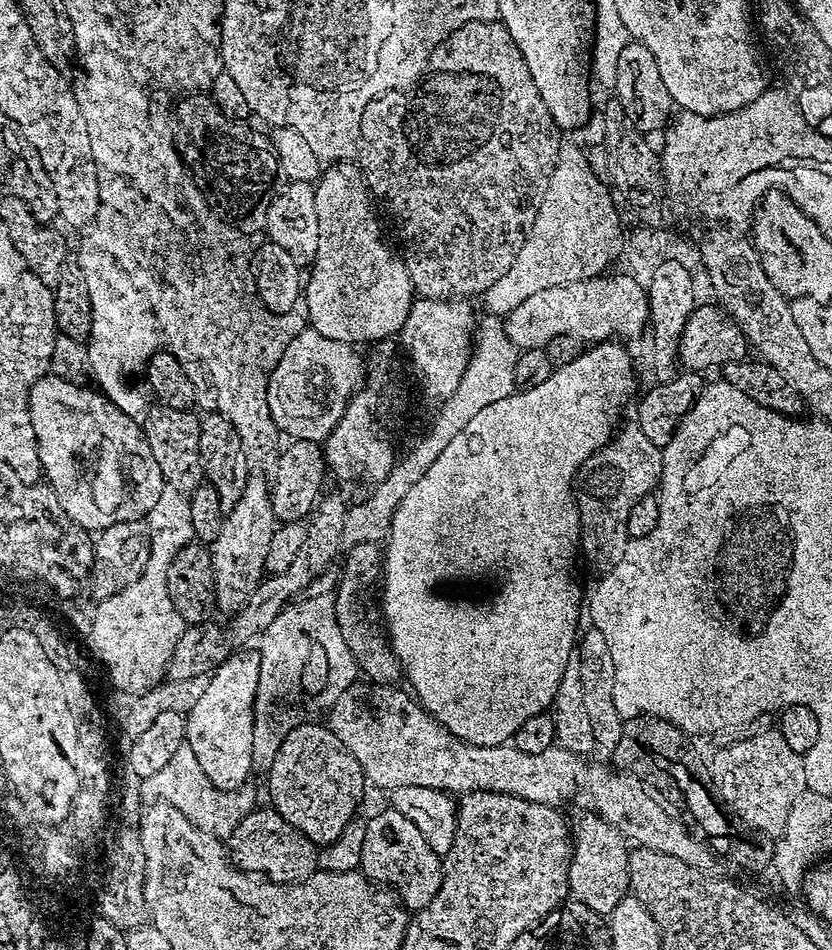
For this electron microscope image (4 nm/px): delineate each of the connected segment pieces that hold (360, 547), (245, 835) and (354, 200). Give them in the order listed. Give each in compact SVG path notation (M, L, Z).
M375 543L358 544L347 553L344 577L340 580L340 593L335 593L336 621L342 638L356 660L357 669L368 675L367 679L377 686L391 685L390 666L385 663L382 616L378 604L372 601L371 588L377 587L382 576L382 552Z
M271 806L257 807L242 818L227 836L226 844L226 855L237 872L261 876L259 879L269 884L301 884L312 879L318 871L317 845L293 832Z
M340 162L329 168L315 187L318 254L310 266L312 277L306 280L306 320L315 332L331 340L353 346L371 345L389 339L404 315L404 265L397 249L388 248L384 241L372 208L373 197L359 167L352 162Z

